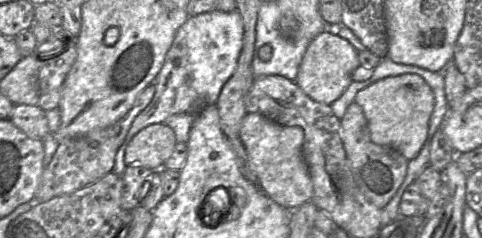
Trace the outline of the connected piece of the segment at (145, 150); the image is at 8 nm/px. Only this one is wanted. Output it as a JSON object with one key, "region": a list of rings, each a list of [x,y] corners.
{"region":[[[164,123],[149,125],[128,143],[124,155],[125,164],[159,171],[163,169],[175,144],[175,134],[169,126]]]}

